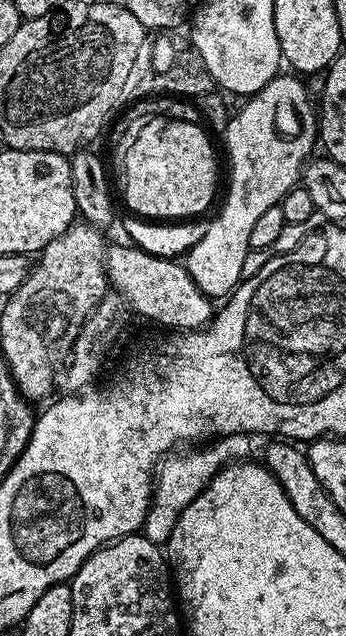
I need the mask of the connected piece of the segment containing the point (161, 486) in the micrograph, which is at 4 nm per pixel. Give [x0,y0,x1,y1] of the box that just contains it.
[144,432,255,544]

